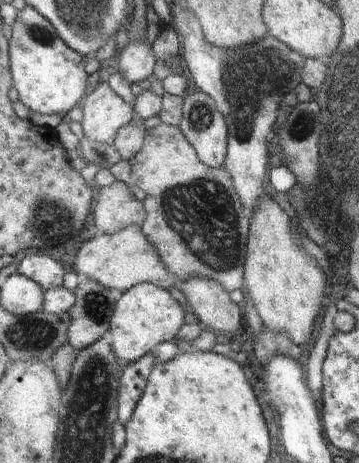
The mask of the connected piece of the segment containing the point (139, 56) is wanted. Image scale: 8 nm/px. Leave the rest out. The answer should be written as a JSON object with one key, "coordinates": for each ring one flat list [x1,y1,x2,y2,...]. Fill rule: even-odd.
{"coordinates":[[129,43,116,55,113,64,115,70,119,70,130,84,139,84,154,72,155,63,152,46,147,43]]}

